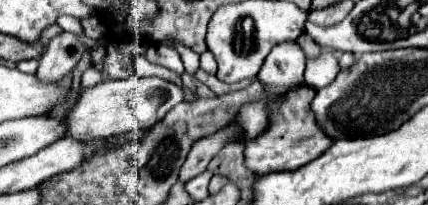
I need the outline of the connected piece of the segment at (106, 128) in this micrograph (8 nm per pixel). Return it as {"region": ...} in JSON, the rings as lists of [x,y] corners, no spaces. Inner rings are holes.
{"region":[[[133,73],[131,77],[121,81],[101,81],[99,85],[85,89],[79,101],[69,109],[65,117],[67,121],[65,137],[87,141],[87,139],[117,137],[121,133],[129,133],[137,129],[147,131],[183,99],[185,95],[179,85],[159,77],[139,77],[137,73]]]}

